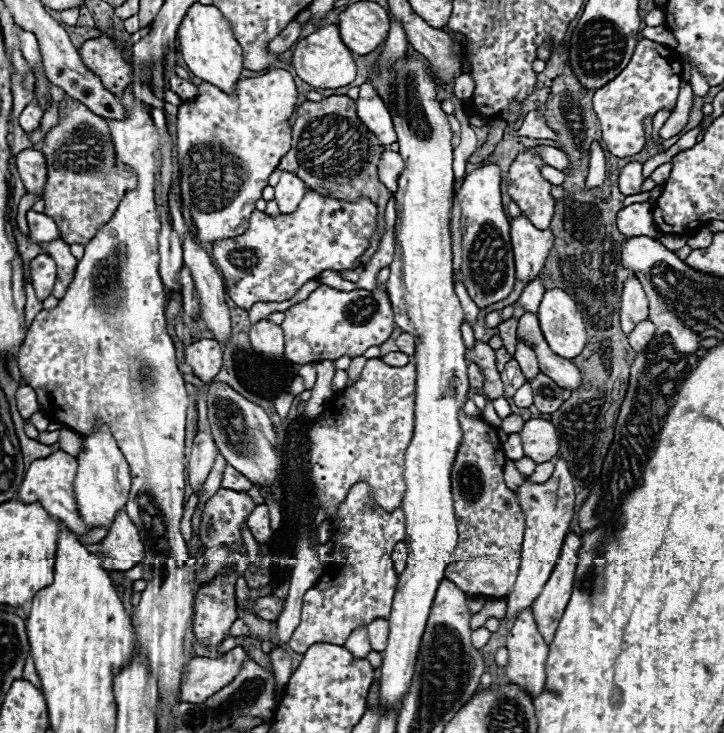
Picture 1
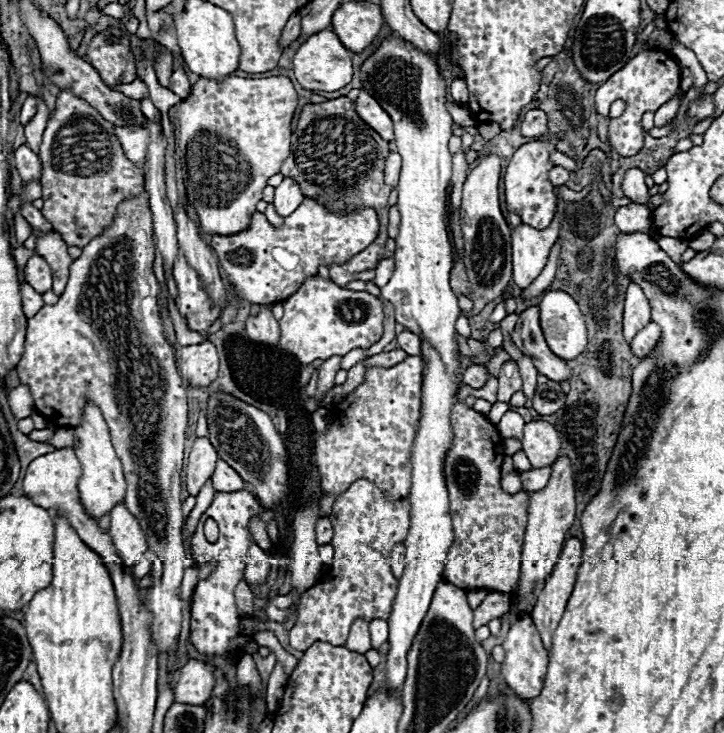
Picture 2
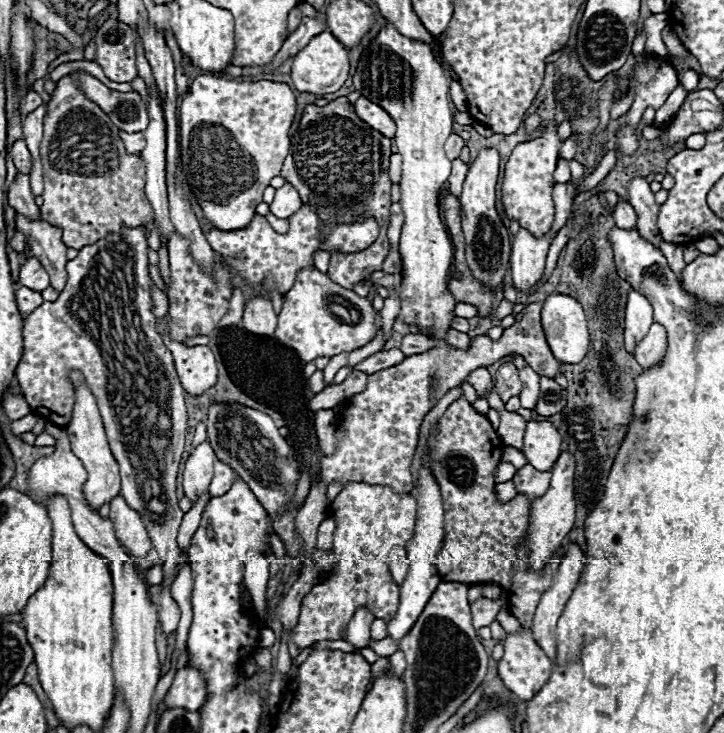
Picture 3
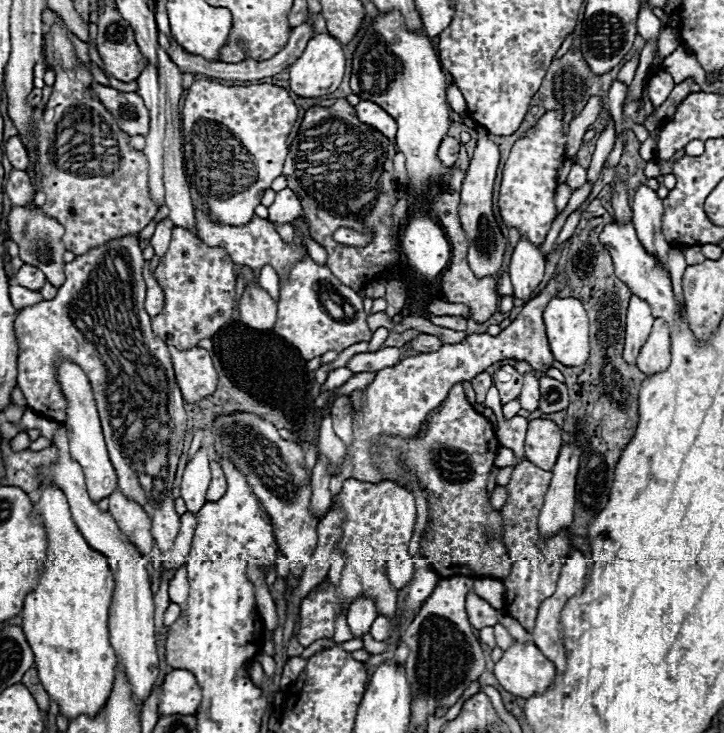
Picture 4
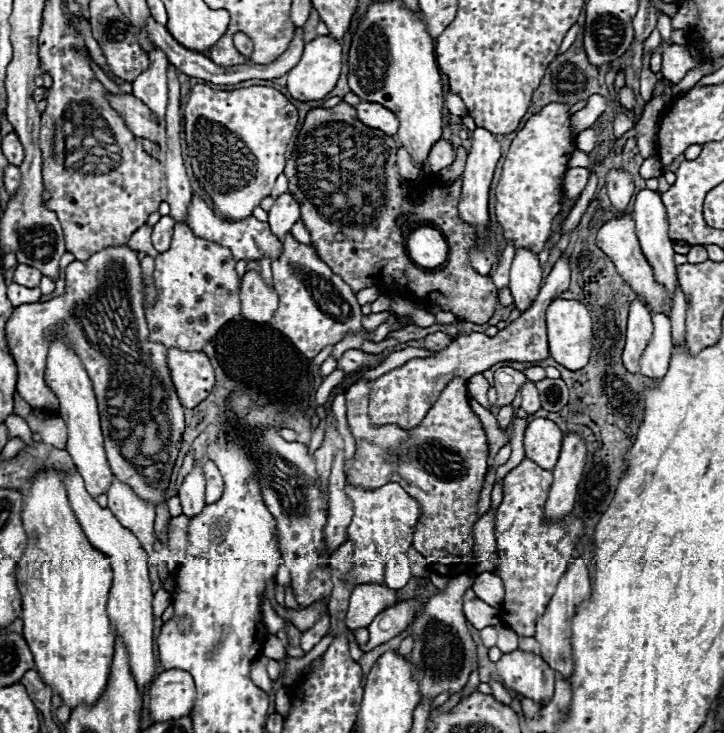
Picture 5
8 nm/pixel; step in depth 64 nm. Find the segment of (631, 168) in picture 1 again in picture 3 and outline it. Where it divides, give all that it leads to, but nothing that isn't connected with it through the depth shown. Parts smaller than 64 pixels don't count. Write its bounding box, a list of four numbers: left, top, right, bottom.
[628,178,662,248]

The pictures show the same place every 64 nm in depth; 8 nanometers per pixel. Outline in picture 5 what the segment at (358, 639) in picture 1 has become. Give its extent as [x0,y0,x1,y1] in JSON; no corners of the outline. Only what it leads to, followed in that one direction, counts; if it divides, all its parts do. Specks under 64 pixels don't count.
[346,584,400,630]

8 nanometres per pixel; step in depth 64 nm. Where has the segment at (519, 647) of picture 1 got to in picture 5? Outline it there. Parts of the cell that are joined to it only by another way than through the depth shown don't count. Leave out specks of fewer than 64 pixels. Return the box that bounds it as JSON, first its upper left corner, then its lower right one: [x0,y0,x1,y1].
[496,650,554,706]

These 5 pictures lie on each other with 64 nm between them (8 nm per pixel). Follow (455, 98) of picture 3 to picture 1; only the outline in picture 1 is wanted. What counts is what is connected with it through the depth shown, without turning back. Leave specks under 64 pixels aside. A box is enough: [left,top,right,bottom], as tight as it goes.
[454,74,474,100]

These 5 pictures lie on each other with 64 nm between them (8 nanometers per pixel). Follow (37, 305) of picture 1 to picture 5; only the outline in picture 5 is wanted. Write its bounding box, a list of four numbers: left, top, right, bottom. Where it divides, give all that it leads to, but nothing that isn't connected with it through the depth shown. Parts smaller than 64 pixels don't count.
[8,284,40,306]

